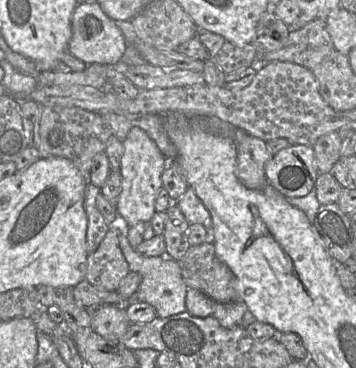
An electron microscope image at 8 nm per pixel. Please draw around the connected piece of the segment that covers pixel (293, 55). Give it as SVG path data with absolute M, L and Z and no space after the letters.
M316 18L309 22L304 27L291 31L284 46L273 52L266 54L259 54L263 60L270 62L291 62L306 67L309 70L314 69L327 56L335 50L330 34L326 29L326 22L324 19Z

